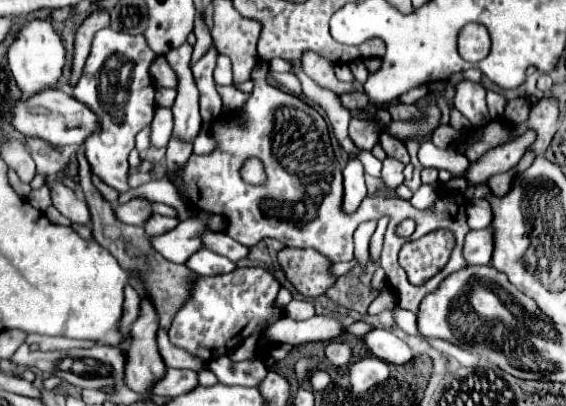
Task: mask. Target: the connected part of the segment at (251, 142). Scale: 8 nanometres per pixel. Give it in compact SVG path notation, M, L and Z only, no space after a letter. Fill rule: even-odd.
M261 63L261 67L255 69L253 95L245 103L247 123L243 127L237 127L237 123L231 119L223 119L219 121L219 125L215 123L213 135L219 139L219 147L211 155L191 155L177 185L185 187L185 193L189 193L189 199L195 207L227 217L227 235L235 241L253 247L261 241L261 237L271 237L281 241L285 247L315 249L331 263L347 263L353 259L353 231L363 221L379 221L381 217L389 217L383 245L383 271L389 287L393 287L399 299L399 305L415 313L419 301L427 293L431 293L431 289L435 289L435 285L439 285L439 281L443 281L447 273L453 273L467 265L461 255L463 237L469 231L465 221L463 197L459 193L449 193L437 201L435 209L419 211L409 201L389 197L387 193L377 193L367 195L355 213L345 213L341 209L341 165L335 159L323 117L297 97L267 85L265 79L267 63ZM277 115L283 115L279 141L275 141ZM247 157L259 157L263 161L269 177L267 185L253 187L241 181L239 169ZM407 217L417 223L417 231L407 241L415 241L437 229L449 229L457 241L447 265L419 287L407 281L407 275L397 261L399 249L405 245L405 239L399 239L395 235L395 225Z

